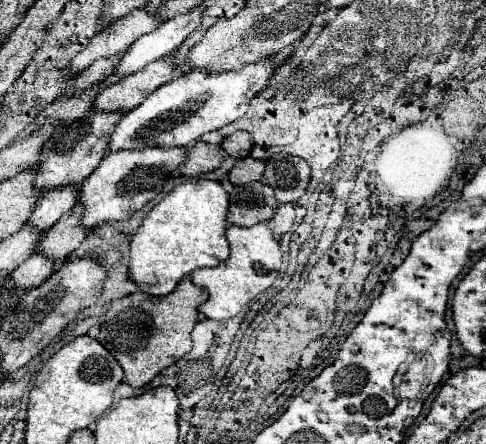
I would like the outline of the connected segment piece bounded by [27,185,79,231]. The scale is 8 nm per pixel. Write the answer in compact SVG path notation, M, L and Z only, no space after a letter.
M65 185L65 187L55 187L53 191L47 191L27 223L31 223L35 231L51 229L59 221L59 217L77 203L77 197L79 197L77 185L75 187Z

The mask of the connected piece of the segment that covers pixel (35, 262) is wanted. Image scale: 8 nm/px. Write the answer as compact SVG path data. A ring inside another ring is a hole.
M37 251L25 263L21 263L11 275L13 275L13 281L17 283L17 287L31 289L31 287L37 287L39 283L43 283L53 273L53 267L55 267L55 263L49 257L45 257L41 251Z

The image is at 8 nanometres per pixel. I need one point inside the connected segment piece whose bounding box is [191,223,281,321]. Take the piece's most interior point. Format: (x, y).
(253, 265)

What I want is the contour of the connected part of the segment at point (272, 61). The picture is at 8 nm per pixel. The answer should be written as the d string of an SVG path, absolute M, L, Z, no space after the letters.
M277 53L261 57L255 63L243 65L237 71L209 71L195 69L159 87L141 103L131 109L121 123L115 127L109 151L137 149L137 147L189 147L203 133L221 129L245 115L253 97L257 97L265 87L269 87L279 65L287 61L289 53Z

